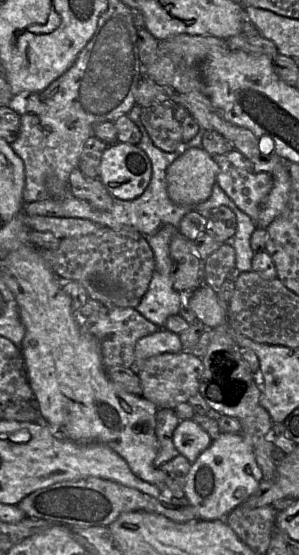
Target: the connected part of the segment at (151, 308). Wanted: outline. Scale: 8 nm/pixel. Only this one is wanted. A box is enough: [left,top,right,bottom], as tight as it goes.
[135,224,184,327]

